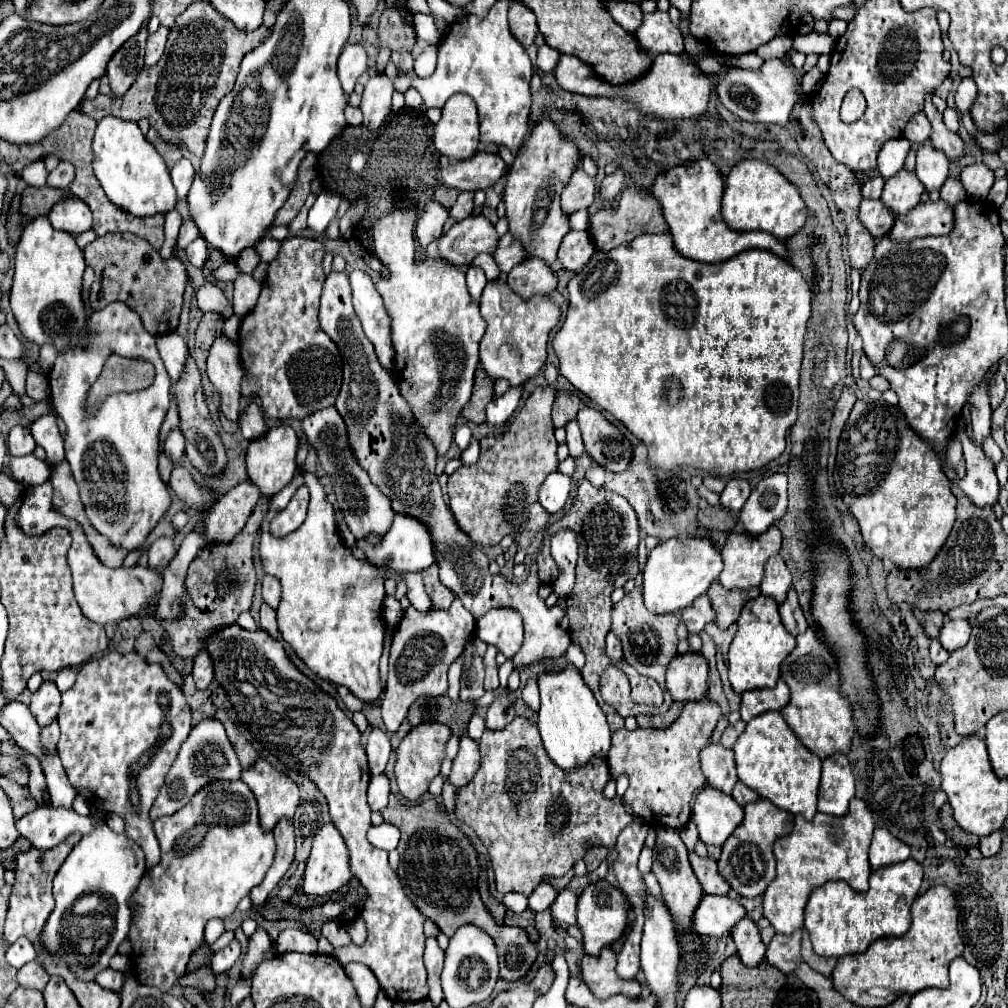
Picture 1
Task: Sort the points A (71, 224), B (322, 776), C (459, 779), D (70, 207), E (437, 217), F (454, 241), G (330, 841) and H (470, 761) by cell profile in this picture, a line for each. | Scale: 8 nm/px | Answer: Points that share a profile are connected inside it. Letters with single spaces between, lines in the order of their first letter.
A D
B
C H
E
F
G

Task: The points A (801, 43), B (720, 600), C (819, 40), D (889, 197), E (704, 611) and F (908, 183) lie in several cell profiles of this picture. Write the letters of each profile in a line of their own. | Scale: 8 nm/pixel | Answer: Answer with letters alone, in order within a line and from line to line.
A C
B
D F
E

